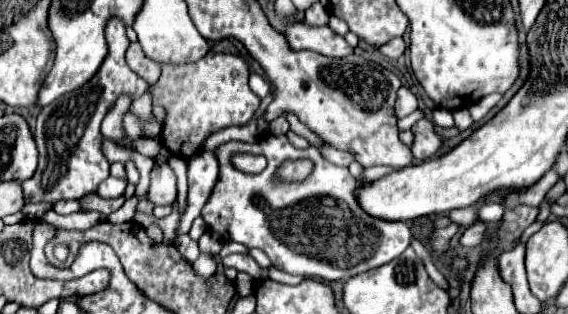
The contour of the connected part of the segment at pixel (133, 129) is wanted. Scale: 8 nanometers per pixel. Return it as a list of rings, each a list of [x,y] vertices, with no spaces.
[[[127,111],[127,113],[125,113],[125,119],[123,119],[123,125],[125,125],[125,131],[127,131],[127,141],[121,143],[121,145],[131,147],[129,141],[133,141],[133,139],[141,139],[141,137],[143,137],[143,135],[141,135],[141,129],[139,129],[139,121]]]

